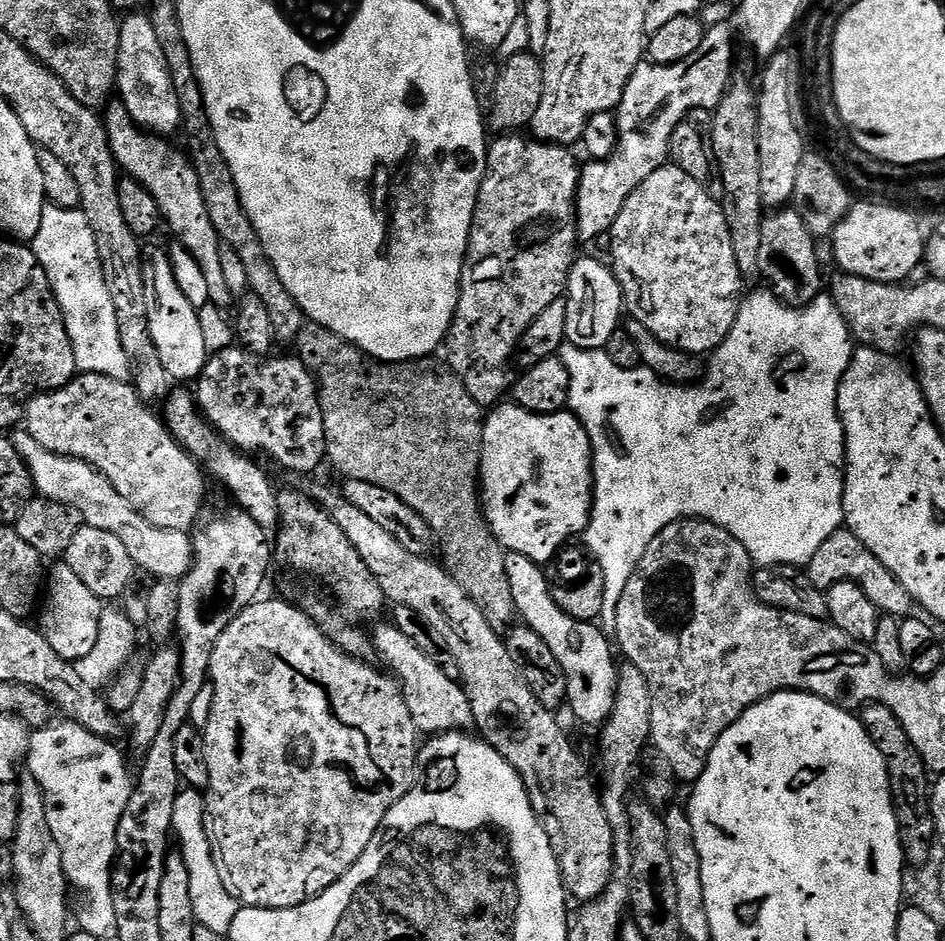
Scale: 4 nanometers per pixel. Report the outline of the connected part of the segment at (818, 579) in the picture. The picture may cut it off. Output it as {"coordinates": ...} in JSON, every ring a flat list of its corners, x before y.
{"coordinates":[[842,526,830,534,822,546,818,546,818,554,810,558,806,571,810,582,825,590,833,588,838,582,853,580,862,586,862,590,866,590,866,598,870,598,870,602,874,602,877,610,885,616,908,618,913,615,914,601,910,590,906,590,906,586,902,586,902,582,898,582,898,578,894,578,894,574,890,574,890,570,886,570,886,566,882,566,882,562,878,562,878,558,874,558,868,547,858,542,856,535,848,531,847,527]]}

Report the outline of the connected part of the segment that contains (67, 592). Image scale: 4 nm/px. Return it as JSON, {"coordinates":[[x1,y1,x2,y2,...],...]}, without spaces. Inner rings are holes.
{"coordinates":[[60,560,53,564,56,565,53,568,51,565,46,578,44,603,40,612,42,618,38,622,41,632,50,646,54,647,55,653,66,661,75,662,94,650,94,645,98,642,98,626,104,604,87,589,68,563]]}

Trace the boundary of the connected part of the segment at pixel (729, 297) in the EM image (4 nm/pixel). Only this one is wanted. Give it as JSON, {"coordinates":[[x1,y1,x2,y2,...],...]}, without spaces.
{"coordinates":[[665,166,654,170,654,174,626,198,626,206,622,206,622,214,618,214,610,233,613,260,610,267,624,291,627,315,642,322,654,338,698,357,715,352,728,337,742,299,742,277,734,258,726,214,721,201,715,200,708,191,681,168]]}

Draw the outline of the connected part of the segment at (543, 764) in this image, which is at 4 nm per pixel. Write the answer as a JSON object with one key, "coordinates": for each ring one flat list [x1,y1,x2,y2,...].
{"coordinates":[[324,484,307,485,308,497,320,505,324,511,329,512,334,522,338,522,338,530,350,538,350,546,358,550,362,562,370,566,370,572,378,582,385,601,389,605,410,606,410,610,424,615,429,624,435,629,446,650,450,650,452,663,458,669,459,679,464,686,464,693,470,698,472,713,476,719,475,727,479,735,487,741,492,748,514,766,514,770,522,778,526,786,526,794,530,798,530,806,534,806,534,814,542,822,546,830,546,838,550,838,550,846,556,855,560,867,560,877,564,883,564,891,573,901,587,902,596,900,606,890,612,877,614,866,614,834,610,830,610,821,606,818,606,810,602,810,602,802,598,791,597,781,592,781,586,765,580,761,576,748,571,744,569,733,563,732,555,722,555,711,542,706,538,698,534,698,534,690,526,686,526,678,522,670,514,662,507,643,502,639,501,633,490,626,490,622,482,614,482,610,458,586,455,578,449,574,448,569,435,564,435,559,418,554,410,554,394,534,389,534,374,518,369,518,363,510,358,510,351,502,346,502,343,491,327,488]]}

